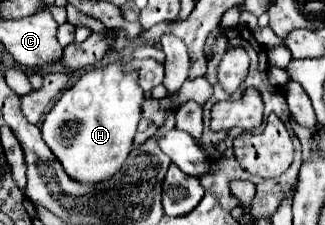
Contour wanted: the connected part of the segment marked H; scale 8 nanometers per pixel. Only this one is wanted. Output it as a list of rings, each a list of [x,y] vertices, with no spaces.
[[[121,63],[83,71],[77,83],[65,89],[61,99],[43,117],[43,139],[69,177],[87,185],[97,185],[123,167],[141,119],[141,101],[143,91],[137,83],[137,75],[125,75]]]

